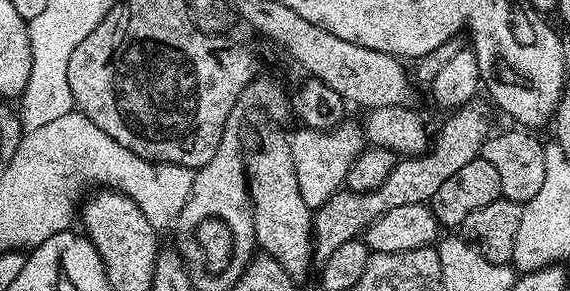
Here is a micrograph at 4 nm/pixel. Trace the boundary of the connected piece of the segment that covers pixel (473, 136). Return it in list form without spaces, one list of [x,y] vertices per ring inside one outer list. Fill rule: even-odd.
[[[477,100],[470,101],[467,105],[459,105],[457,109],[449,114],[450,117],[438,129],[438,134],[433,134],[432,144],[427,148],[425,153],[419,153],[416,157],[402,157],[397,162],[392,171],[392,175],[388,175],[388,179],[384,179],[384,183],[380,183],[380,187],[369,189],[367,193],[354,193],[348,188],[333,193],[328,199],[328,203],[324,203],[313,214],[314,222],[314,256],[315,262],[321,263],[328,259],[328,255],[332,255],[332,251],[336,251],[336,247],[340,247],[340,243],[348,243],[355,240],[359,235],[365,234],[366,228],[373,223],[380,215],[384,215],[384,211],[392,211],[392,207],[408,207],[409,205],[425,205],[433,202],[436,191],[440,191],[440,187],[455,172],[460,171],[460,167],[464,167],[467,163],[472,163],[472,159],[482,156],[482,148],[486,142],[486,138],[491,136],[490,121],[482,114],[482,109],[478,106]]]

